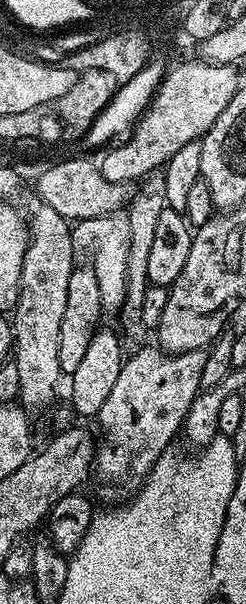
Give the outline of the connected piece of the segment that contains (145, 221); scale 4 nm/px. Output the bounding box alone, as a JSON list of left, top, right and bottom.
[119,170,168,350]

